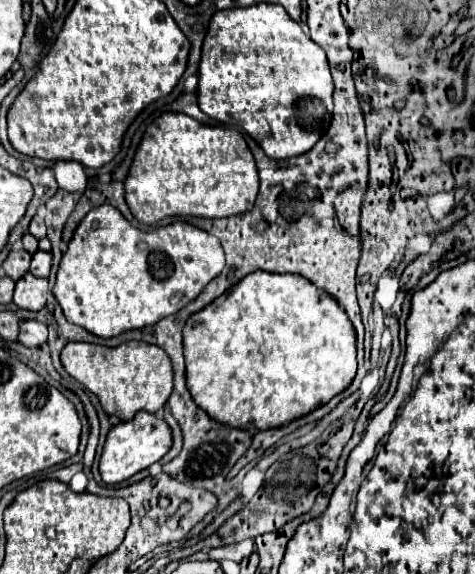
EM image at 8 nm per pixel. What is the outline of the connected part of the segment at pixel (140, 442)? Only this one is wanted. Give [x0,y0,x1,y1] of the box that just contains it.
[100,413,172,485]

